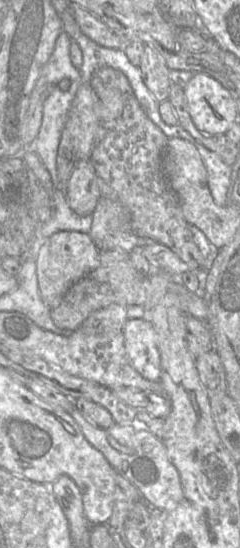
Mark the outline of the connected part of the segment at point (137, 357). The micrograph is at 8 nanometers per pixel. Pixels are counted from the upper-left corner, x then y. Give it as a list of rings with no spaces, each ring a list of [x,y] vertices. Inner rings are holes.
[[[148,318],[127,319],[122,334],[131,365],[146,379],[160,380],[158,337]]]

